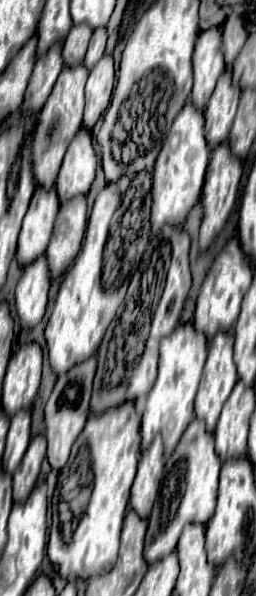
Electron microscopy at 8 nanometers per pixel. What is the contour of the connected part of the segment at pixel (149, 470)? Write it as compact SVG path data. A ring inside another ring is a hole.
M155 435L155 439L151 441L151 445L147 449L141 451L141 459L139 459L139 467L137 467L137 477L135 483L131 487L131 509L147 519L163 477L163 465L165 465L165 457L163 457L163 439L161 435Z

